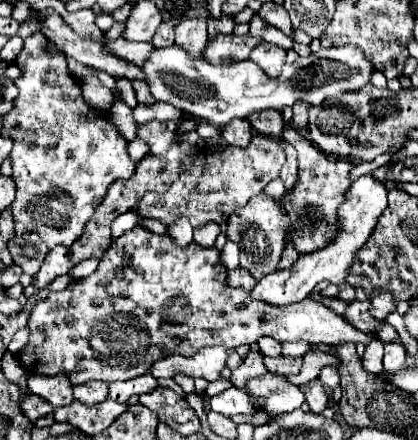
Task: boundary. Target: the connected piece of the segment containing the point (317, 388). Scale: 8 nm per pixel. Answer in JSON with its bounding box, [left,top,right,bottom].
[302,379,328,413]

